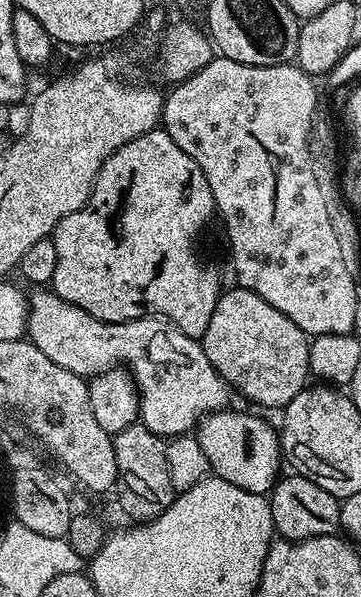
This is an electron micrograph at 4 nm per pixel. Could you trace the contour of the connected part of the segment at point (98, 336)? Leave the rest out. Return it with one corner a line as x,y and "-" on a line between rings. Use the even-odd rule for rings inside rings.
35,288
29,294
29,317
27,319
29,341
53,364
61,364
69,372
78,374
84,380
90,380
97,374
119,367
126,368
139,389
139,418
145,428
160,436
190,435
197,424
207,414
217,413
228,405
227,381
209,364
202,345
196,339
185,336
171,322
158,316
135,318
131,322
102,322
89,312
71,306
56,296
50,288

